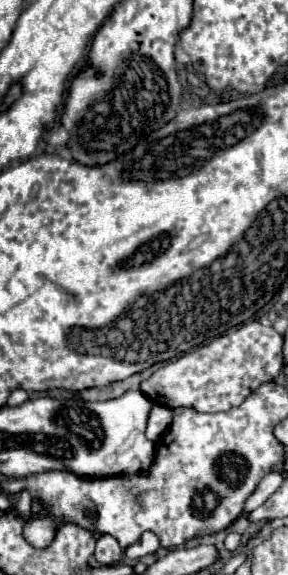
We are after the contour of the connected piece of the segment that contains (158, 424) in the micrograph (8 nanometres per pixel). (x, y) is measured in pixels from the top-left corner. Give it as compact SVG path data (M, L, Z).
M154 405L152 411L150 411L150 417L148 417L148 427L146 427L146 437L150 441L156 441L170 425L172 417L170 417L172 409L168 407L162 407L162 405Z

